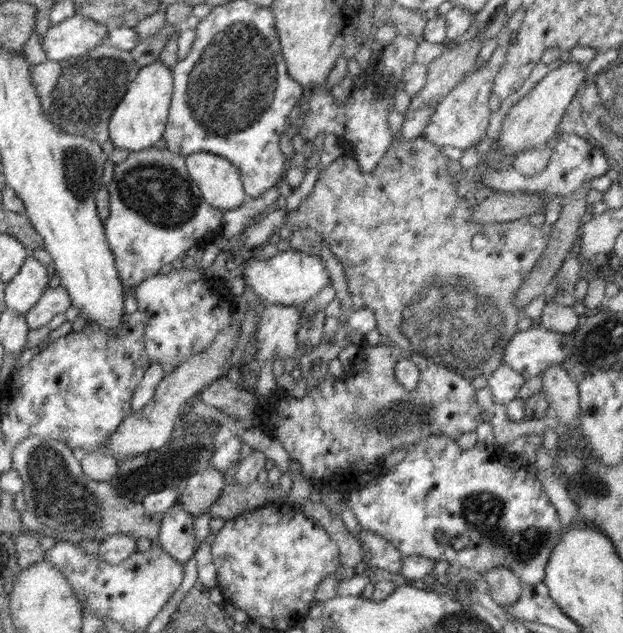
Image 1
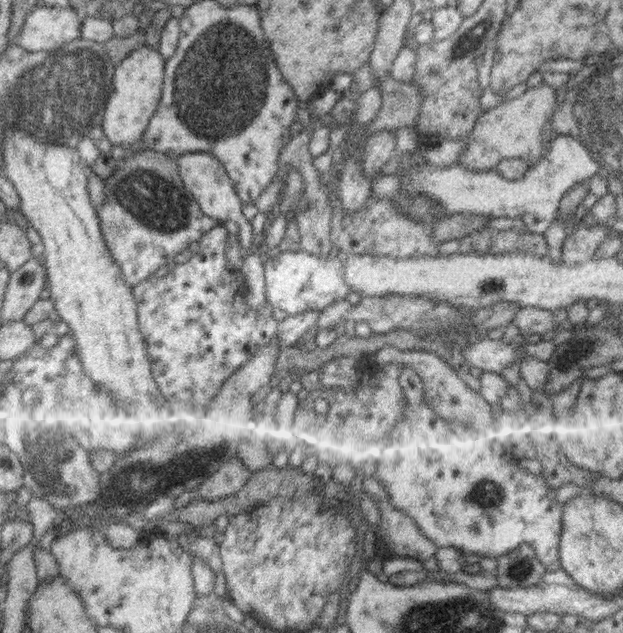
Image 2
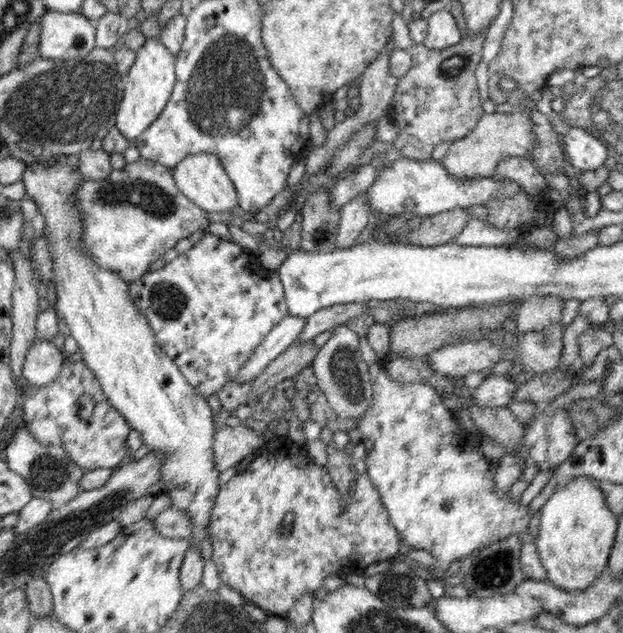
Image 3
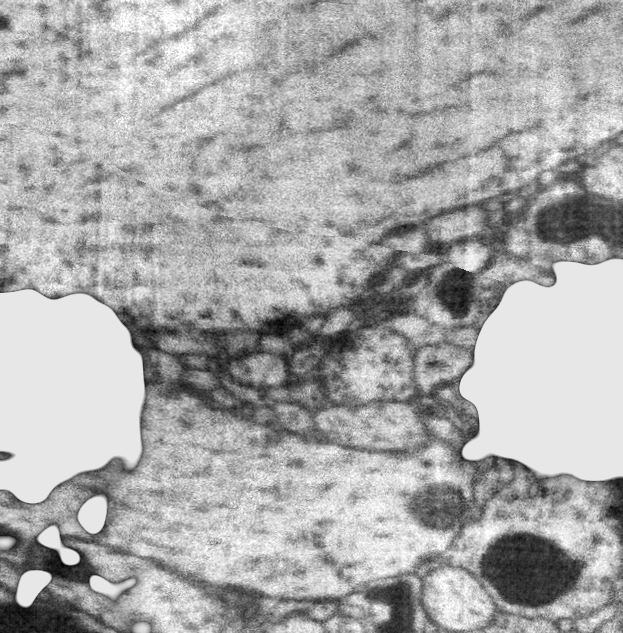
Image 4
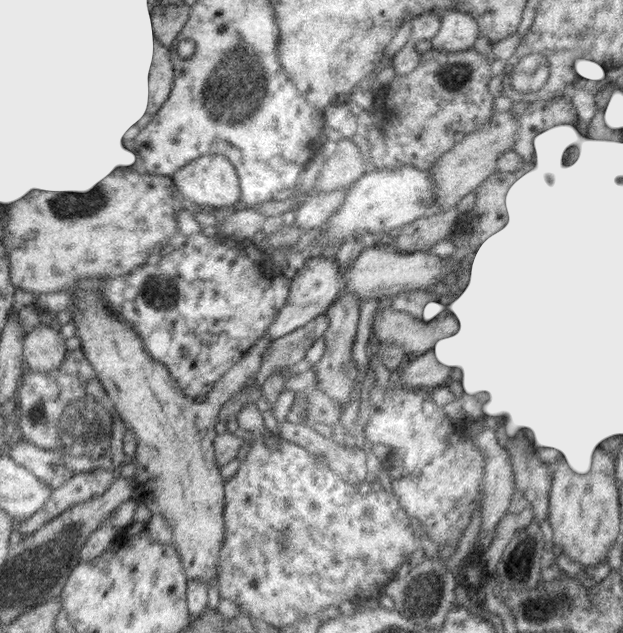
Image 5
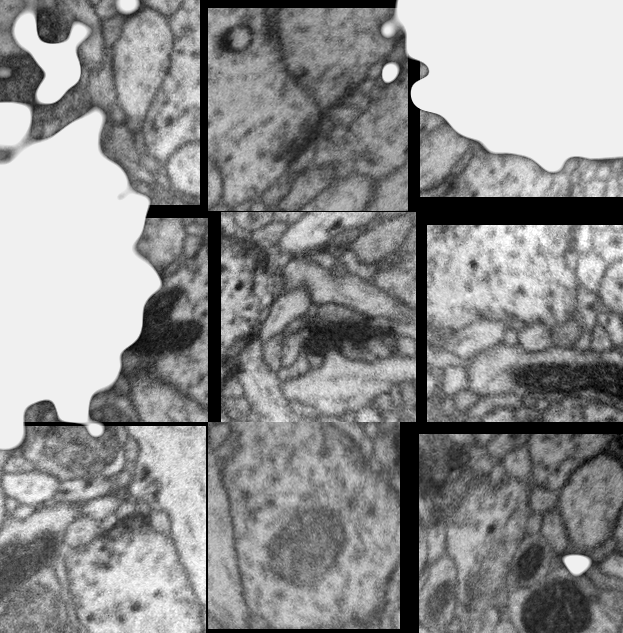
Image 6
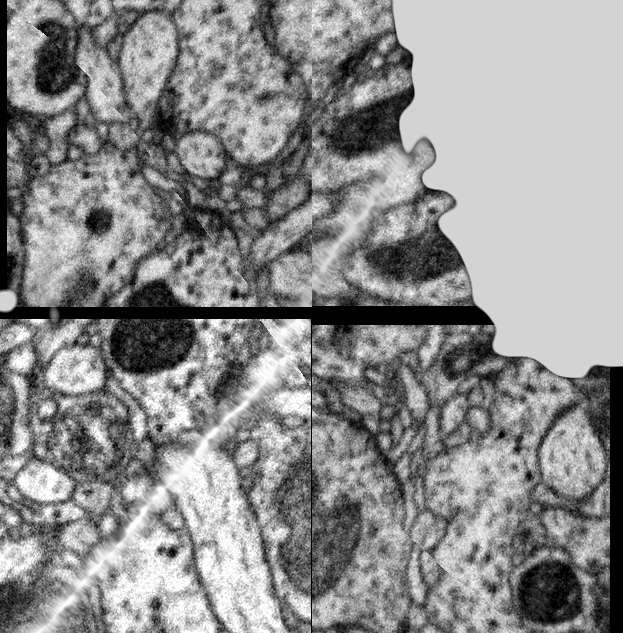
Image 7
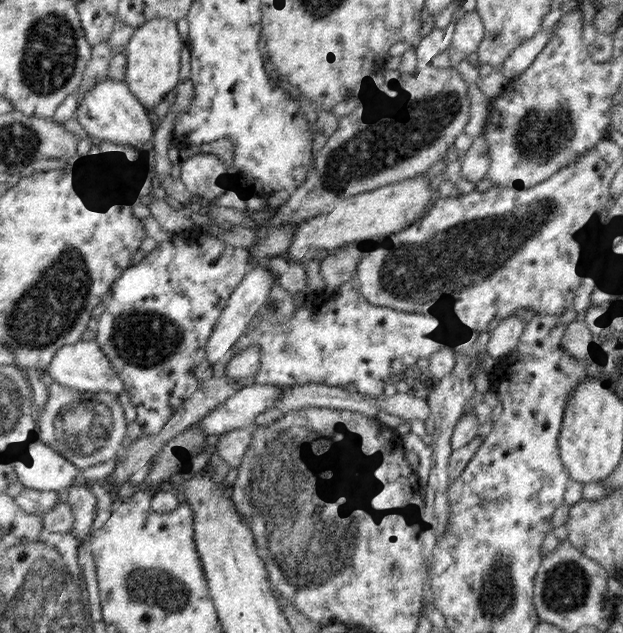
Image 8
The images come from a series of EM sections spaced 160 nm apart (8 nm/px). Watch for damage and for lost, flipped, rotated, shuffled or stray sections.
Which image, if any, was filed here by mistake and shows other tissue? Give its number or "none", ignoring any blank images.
4

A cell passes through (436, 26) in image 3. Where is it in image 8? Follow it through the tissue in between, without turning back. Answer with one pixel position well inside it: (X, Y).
(470, 32)

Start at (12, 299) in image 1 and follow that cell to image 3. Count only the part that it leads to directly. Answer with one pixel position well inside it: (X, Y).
(25, 307)

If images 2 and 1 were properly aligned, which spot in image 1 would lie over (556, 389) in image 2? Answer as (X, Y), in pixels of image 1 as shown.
(569, 386)

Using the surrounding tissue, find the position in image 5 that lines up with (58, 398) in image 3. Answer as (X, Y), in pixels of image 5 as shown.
(51, 383)

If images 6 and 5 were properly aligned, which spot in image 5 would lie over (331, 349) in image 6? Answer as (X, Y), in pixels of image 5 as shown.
(323, 367)

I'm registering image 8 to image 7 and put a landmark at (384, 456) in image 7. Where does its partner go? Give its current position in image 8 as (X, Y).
(399, 459)

